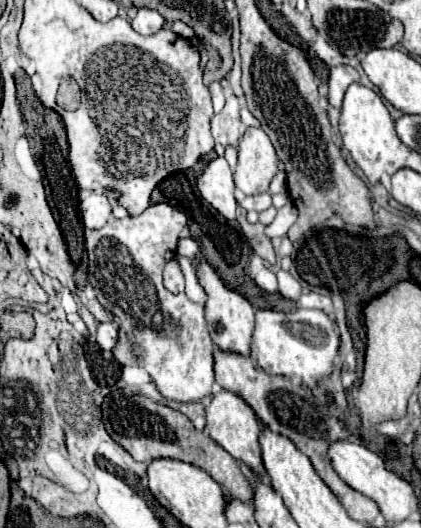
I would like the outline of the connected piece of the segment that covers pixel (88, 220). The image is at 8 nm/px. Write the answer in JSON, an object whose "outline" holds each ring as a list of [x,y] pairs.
{"outline":[[[91,192],[81,202],[81,216],[85,228],[101,228],[111,218],[111,202],[101,192]]]}

